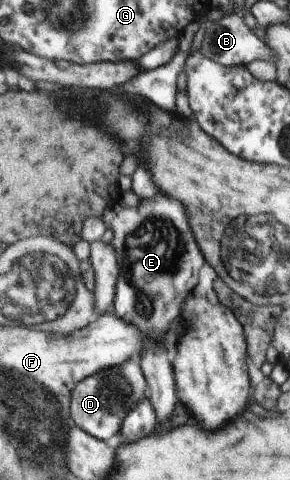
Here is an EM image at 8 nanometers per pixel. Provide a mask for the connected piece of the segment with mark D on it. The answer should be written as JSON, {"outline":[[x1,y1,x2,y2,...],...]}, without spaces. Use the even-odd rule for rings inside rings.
{"outline":[[126,359,122,365,110,367,97,374,87,376,71,390,69,417,75,426,95,439,107,441,121,432,123,418,141,402,147,399,145,374,137,359]]}

